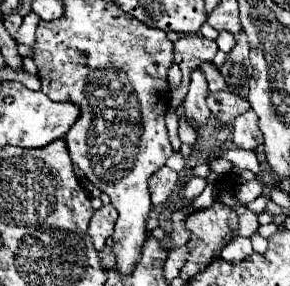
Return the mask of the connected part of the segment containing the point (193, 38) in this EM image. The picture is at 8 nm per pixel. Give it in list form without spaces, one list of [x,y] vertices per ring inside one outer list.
[[[181,35],[175,45],[175,63],[181,69],[182,80],[178,89],[171,92],[170,106],[178,108],[188,93],[193,67],[199,67],[205,61],[211,61],[217,53],[217,43],[201,35]]]

